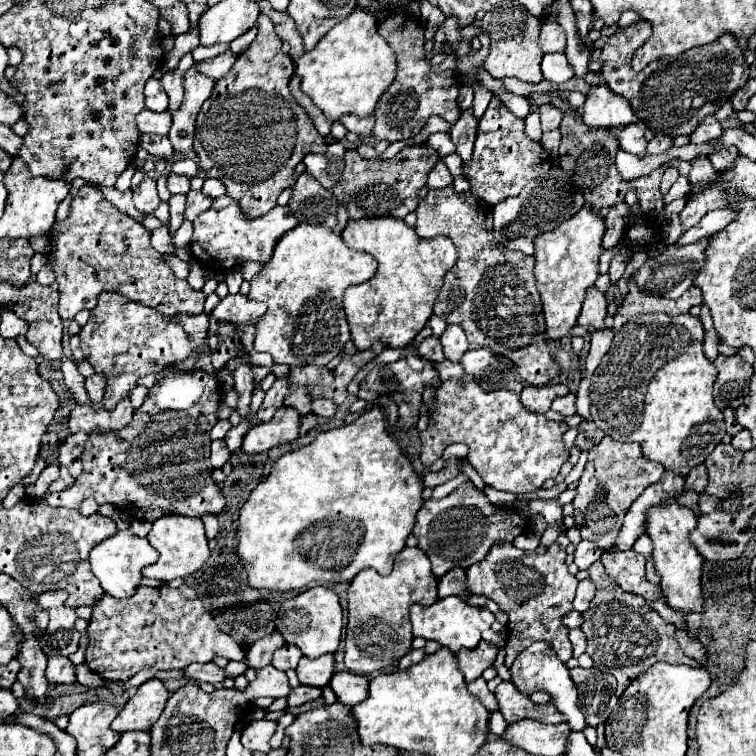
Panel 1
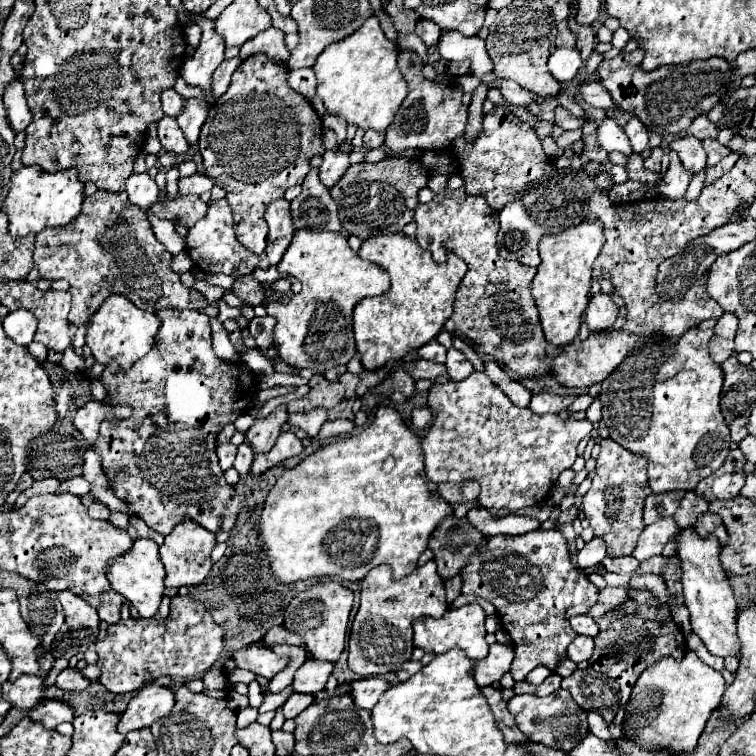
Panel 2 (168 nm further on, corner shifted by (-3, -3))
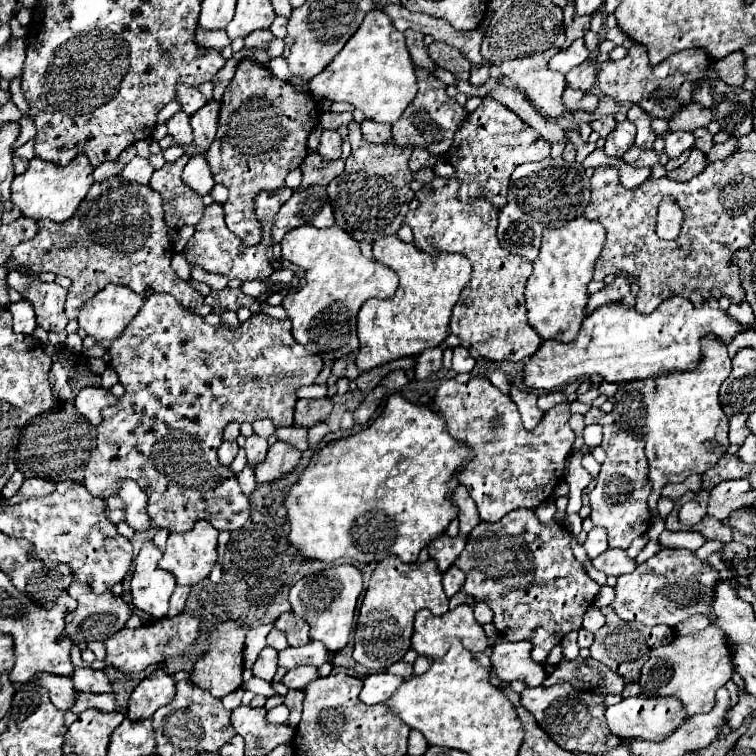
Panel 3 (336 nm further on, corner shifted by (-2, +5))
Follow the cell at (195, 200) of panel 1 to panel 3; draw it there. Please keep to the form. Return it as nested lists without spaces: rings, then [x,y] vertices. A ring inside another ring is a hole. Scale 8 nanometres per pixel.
[[[185,153],[175,163],[165,163],[153,173],[149,183],[161,195],[165,223],[169,223],[173,229],[181,229],[183,225],[197,225],[205,209],[199,193],[181,181],[181,171],[187,159],[189,155]]]

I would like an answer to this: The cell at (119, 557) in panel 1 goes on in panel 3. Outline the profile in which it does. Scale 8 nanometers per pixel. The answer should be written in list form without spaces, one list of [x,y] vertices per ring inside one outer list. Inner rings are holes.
[[[145,541],[131,575],[133,605],[155,619],[167,617],[169,597],[175,589],[175,577],[157,565],[161,555],[163,553],[153,545],[153,541]]]

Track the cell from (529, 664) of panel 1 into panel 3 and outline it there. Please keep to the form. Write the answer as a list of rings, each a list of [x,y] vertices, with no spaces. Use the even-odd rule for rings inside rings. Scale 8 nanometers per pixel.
[[[627,697],[621,703],[605,711],[607,727],[617,737],[639,737],[649,741],[663,741],[675,727],[685,723],[685,711],[677,699],[645,699],[645,697]]]

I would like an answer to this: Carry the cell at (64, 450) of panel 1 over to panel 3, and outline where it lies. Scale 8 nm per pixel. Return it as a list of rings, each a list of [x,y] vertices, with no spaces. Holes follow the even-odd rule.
[[[125,479],[121,483],[121,487],[117,489],[117,497],[123,499],[125,503],[125,523],[131,529],[147,529],[151,527],[149,519],[147,519],[147,495],[143,489],[139,489],[139,485],[133,479]]]

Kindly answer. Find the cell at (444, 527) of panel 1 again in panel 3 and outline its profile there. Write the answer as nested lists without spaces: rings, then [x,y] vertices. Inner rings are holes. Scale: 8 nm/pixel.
[[[447,533],[435,537],[431,543],[429,543],[429,555],[437,561],[437,567],[439,571],[447,571],[453,561],[459,557],[459,553],[463,551],[467,543],[467,537],[465,535],[457,535],[457,537],[449,537]]]

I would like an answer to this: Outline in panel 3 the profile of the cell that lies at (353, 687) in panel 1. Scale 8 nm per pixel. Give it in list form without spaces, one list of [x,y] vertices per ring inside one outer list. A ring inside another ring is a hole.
[[[375,673],[365,677],[363,681],[363,691],[361,691],[361,701],[367,705],[375,705],[375,703],[385,703],[395,687],[399,687],[399,683],[403,681],[403,677],[397,675],[389,675],[389,673]]]

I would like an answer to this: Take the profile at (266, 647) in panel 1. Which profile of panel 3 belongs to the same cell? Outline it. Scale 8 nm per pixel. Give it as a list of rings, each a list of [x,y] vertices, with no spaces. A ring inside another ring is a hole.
[[[283,613],[277,617],[275,627],[287,635],[287,641],[291,647],[299,647],[303,643],[309,643],[309,627],[305,619],[299,619],[293,613]]]

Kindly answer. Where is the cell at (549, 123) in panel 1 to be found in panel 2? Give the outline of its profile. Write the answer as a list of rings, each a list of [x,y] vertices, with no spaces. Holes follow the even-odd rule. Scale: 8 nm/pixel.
[[[556,107],[556,125],[562,129],[580,129],[586,123],[586,119],[574,117],[568,109],[564,107]]]

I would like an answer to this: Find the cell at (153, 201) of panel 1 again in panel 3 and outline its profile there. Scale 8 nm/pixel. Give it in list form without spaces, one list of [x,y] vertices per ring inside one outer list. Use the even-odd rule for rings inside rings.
[[[135,157],[131,163],[125,165],[121,177],[127,179],[127,181],[135,181],[139,185],[149,185],[149,179],[153,175],[153,165],[147,161],[147,159],[141,159],[141,157]]]

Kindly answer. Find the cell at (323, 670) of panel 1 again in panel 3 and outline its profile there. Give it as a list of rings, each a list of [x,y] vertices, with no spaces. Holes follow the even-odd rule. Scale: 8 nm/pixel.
[[[303,665],[299,669],[291,669],[285,677],[283,677],[283,685],[287,685],[289,689],[305,689],[311,681],[315,681],[319,677],[317,667],[313,665]]]

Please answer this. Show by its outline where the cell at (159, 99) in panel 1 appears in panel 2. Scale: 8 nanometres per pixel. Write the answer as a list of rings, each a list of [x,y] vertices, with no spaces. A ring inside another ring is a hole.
[[[174,89],[164,91],[162,93],[162,109],[168,117],[180,115],[180,111],[184,111],[184,97],[180,97]]]

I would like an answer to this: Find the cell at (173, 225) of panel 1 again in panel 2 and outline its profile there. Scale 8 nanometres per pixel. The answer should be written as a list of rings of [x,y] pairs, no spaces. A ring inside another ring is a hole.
[[[176,165],[174,167],[170,167],[170,169],[166,169],[166,190],[170,197],[170,199],[174,199],[178,195],[178,181],[179,181],[179,172],[176,169]]]

